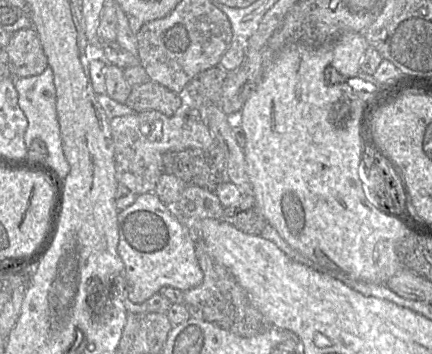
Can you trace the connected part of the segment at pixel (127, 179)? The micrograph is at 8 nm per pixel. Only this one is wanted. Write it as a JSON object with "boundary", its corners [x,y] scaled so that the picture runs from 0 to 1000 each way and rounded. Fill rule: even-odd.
{"boundary":[[[447,297],[419,302],[396,331],[366,314],[336,314],[266,331],[252,342],[273,517],[285,520],[317,551],[356,545],[377,489],[377,435],[433,418],[463,418],[479,427],[500,404],[488,370],[444,302]]]}

